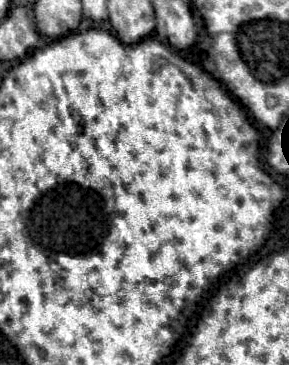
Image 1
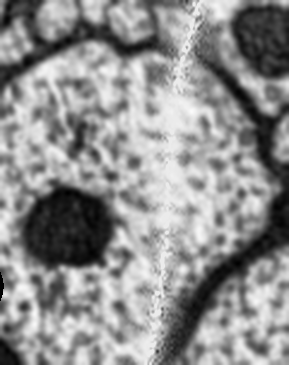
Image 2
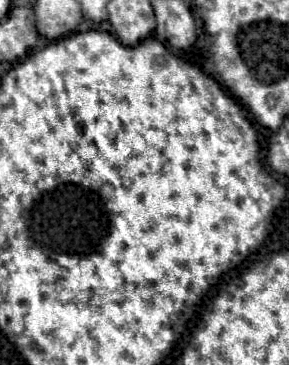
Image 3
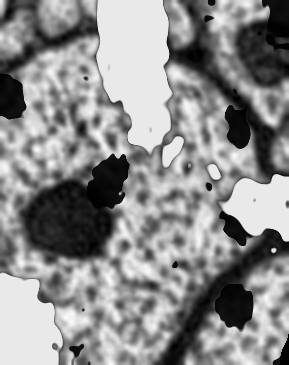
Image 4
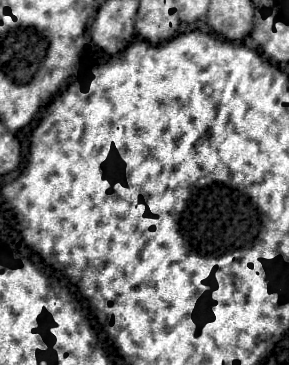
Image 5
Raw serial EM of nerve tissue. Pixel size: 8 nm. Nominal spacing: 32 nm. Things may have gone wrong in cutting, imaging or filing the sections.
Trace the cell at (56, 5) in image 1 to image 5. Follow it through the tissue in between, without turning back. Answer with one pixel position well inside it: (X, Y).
(230, 14)

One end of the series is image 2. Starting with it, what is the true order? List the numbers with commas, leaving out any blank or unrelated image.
2, 1, 3, 4, 5

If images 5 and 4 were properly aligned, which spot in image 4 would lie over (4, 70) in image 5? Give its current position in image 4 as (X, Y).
(284, 70)

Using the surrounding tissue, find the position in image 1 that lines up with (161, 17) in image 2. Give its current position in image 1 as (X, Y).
(161, 9)

